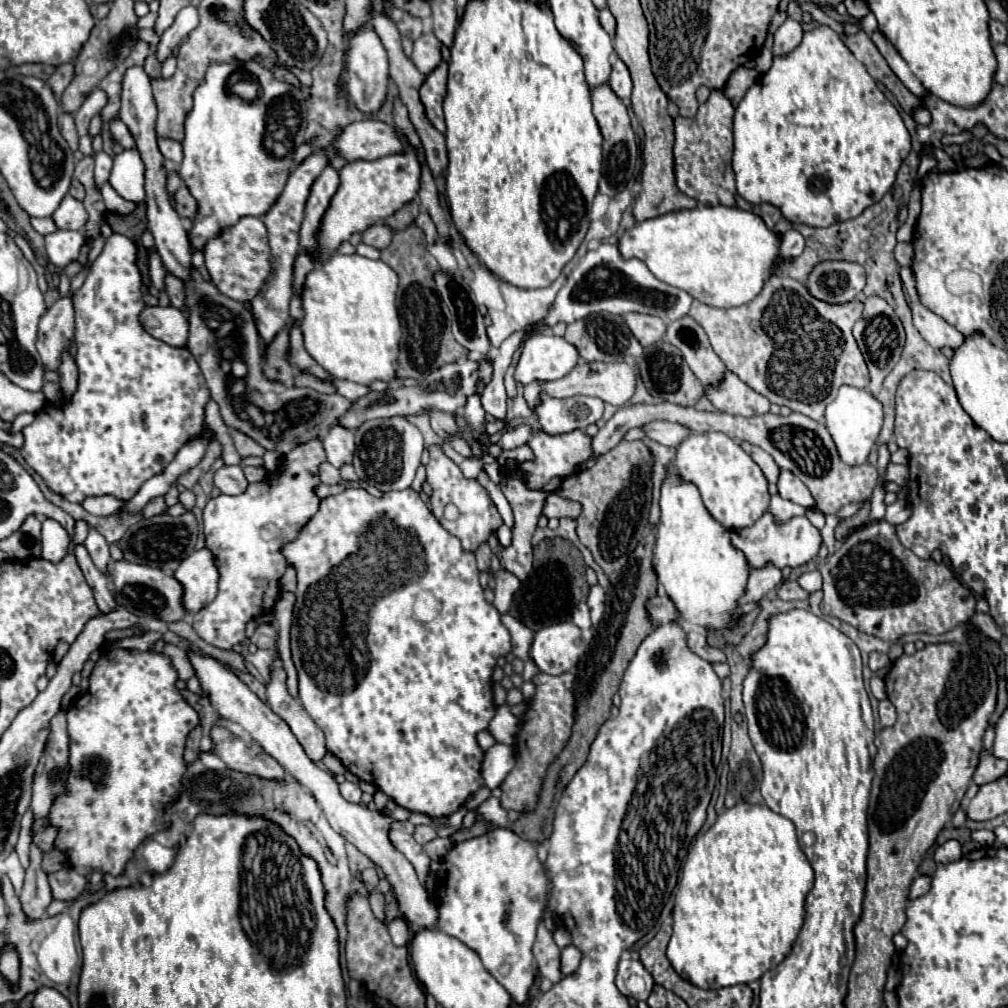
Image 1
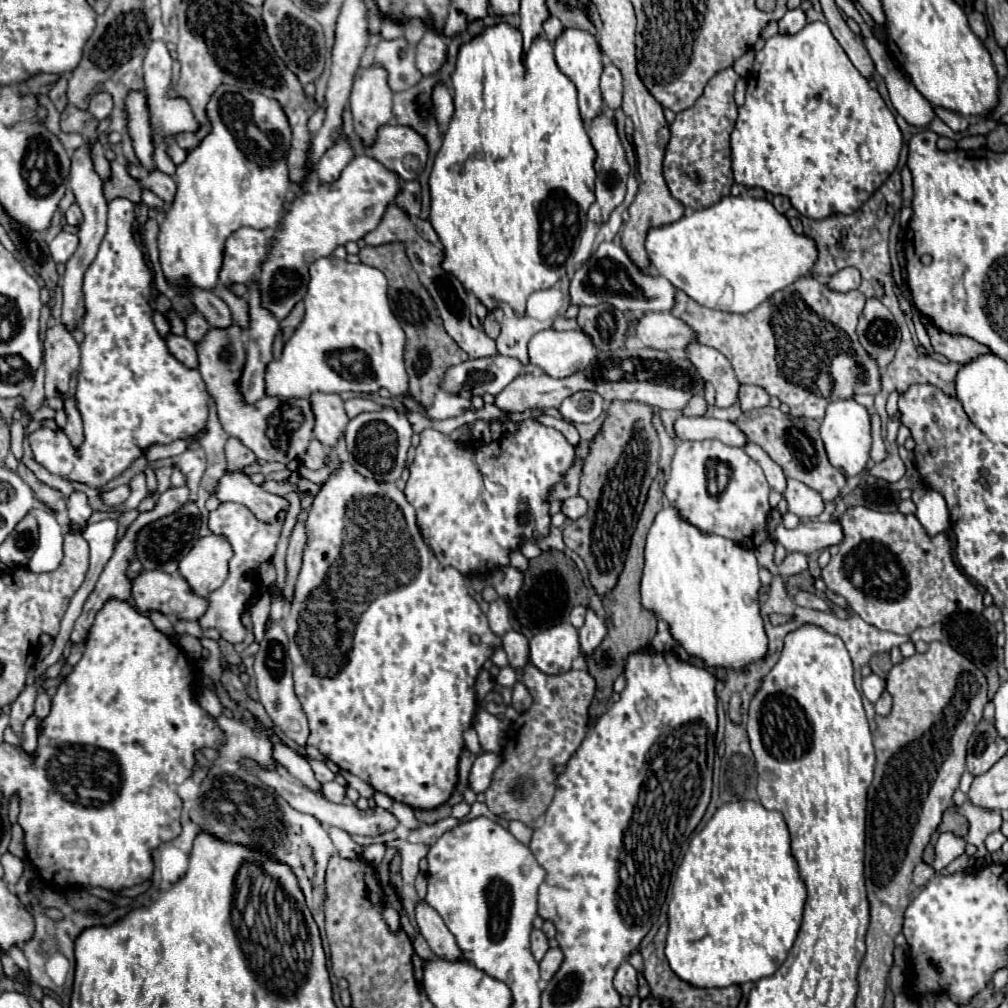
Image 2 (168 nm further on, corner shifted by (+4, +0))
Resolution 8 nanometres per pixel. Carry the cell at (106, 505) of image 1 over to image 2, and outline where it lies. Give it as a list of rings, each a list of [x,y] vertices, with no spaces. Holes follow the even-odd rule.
[[[121,485],[121,487],[113,489],[113,491],[103,493],[101,497],[103,497],[105,505],[121,505],[129,497],[129,493],[131,493],[131,487],[129,485]]]

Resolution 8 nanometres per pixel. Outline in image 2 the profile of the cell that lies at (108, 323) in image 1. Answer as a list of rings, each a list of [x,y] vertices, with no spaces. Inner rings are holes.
[[[129,199],[109,201],[109,219],[107,233],[101,241],[99,253],[83,279],[85,295],[85,317],[83,333],[85,341],[81,343],[81,369],[77,381],[77,399],[79,413],[85,425],[85,443],[81,449],[73,449],[63,431],[55,433],[47,427],[29,435],[33,455],[37,463],[49,469],[55,475],[87,483],[91,487],[101,487],[107,481],[121,475],[135,459],[139,459],[151,445],[165,445],[175,439],[195,437],[207,423],[207,401],[209,393],[199,377],[199,371],[183,367],[175,357],[171,357],[165,341],[159,337],[153,325],[153,311],[149,307],[151,297],[151,273],[145,265],[143,253],[133,239],[133,221],[135,211]]]

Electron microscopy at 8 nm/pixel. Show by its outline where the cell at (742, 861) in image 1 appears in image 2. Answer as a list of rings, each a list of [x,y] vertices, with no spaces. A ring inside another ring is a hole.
[[[745,801],[745,803],[725,803],[723,807],[717,809],[717,813],[709,819],[709,823],[691,839],[683,861],[677,869],[677,879],[675,879],[670,891],[672,899],[669,903],[669,933],[666,937],[665,956],[671,969],[687,983],[695,987],[729,987],[729,985],[741,985],[747,981],[759,981],[763,977],[771,977],[779,965],[787,959],[787,953],[797,937],[797,931],[801,927],[801,915],[803,915],[803,905],[807,897],[807,889],[799,877],[799,869],[795,865],[795,859],[791,857],[791,841],[789,841],[789,831],[783,821],[783,815],[779,811],[769,811],[763,805],[755,801]]]

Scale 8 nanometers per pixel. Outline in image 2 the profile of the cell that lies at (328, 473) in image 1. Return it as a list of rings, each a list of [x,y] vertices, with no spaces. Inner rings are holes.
[[[311,439],[309,445],[307,445],[307,451],[303,455],[305,467],[309,467],[309,469],[321,469],[325,465],[325,455],[327,455],[327,449],[317,439]]]

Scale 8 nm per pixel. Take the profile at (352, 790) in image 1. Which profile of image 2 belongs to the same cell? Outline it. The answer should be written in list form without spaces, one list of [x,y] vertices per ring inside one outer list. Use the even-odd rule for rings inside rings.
[[[329,781],[329,783],[321,785],[321,793],[323,793],[325,799],[329,799],[333,803],[341,803],[343,797],[345,797],[345,787],[339,785],[337,781]]]

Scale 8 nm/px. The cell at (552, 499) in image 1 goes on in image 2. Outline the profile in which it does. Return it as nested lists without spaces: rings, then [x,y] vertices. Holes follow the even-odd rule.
[[[575,495],[575,497],[571,497],[571,499],[565,499],[563,501],[563,509],[561,509],[569,519],[579,519],[581,515],[585,515],[587,513],[587,501],[583,499],[583,497],[579,497],[579,495]]]

